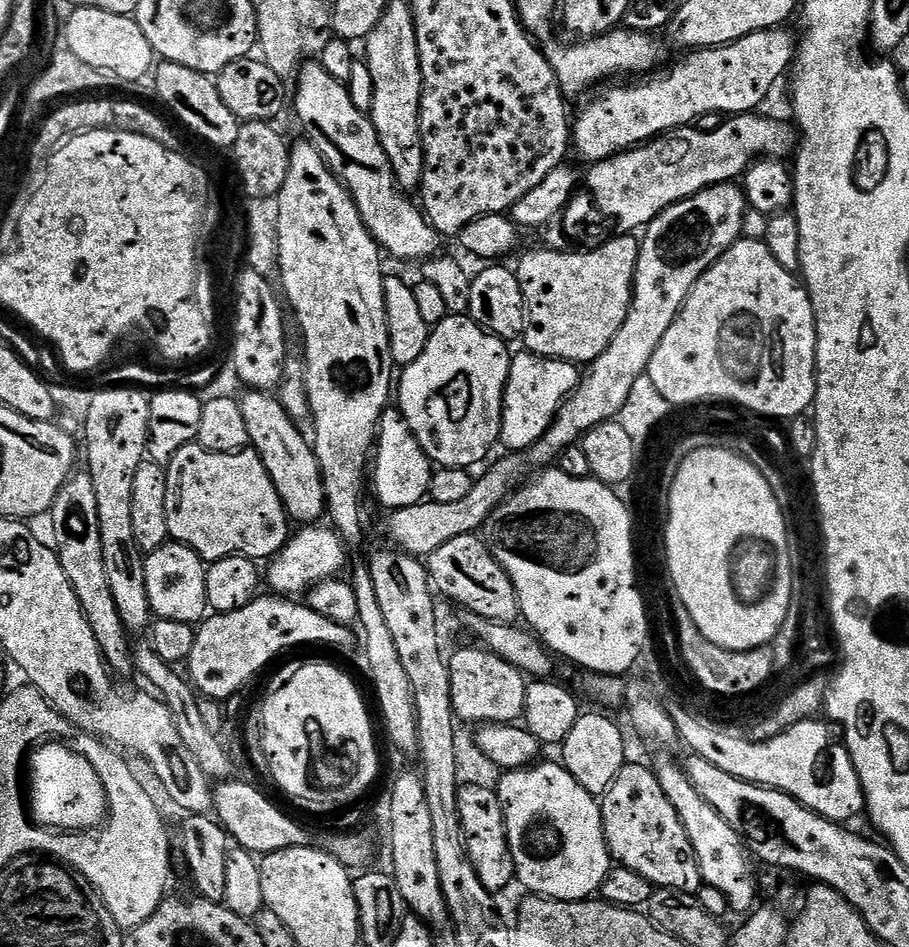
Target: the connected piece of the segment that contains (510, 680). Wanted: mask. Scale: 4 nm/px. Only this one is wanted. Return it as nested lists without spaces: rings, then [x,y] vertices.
[[[460,648],[456,653],[451,653],[448,660],[448,673],[450,674],[450,686],[452,687],[452,709],[456,711],[457,721],[480,720],[476,722],[491,722],[493,724],[515,724],[524,715],[524,703],[526,702],[526,690],[528,684],[523,672],[519,672],[510,662],[498,658],[487,648]]]

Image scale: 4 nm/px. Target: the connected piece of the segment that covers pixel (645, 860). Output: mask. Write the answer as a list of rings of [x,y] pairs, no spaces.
[[[625,763],[623,770],[617,774],[602,797],[600,813],[604,819],[604,837],[608,843],[608,853],[619,867],[634,870],[634,874],[642,874],[642,878],[646,878],[646,882],[656,888],[699,893],[702,887],[700,867],[696,861],[694,846],[690,846],[686,826],[682,826],[674,806],[670,806],[670,798],[662,794],[662,786],[658,786],[655,771],[647,763],[644,764]]]

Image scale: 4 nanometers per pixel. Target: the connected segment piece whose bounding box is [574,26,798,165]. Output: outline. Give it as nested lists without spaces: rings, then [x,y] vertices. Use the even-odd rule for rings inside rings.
[[[784,26],[767,28],[721,48],[701,48],[688,54],[669,72],[661,71],[639,82],[620,82],[600,90],[605,92],[597,91],[597,96],[581,110],[580,117],[577,120],[575,117],[574,152],[594,165],[676,128],[695,125],[706,114],[719,112],[729,117],[756,112],[779,82],[780,75],[793,67],[798,40],[788,30]]]

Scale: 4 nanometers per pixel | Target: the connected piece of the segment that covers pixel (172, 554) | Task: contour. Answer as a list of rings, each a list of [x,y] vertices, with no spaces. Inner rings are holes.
[[[169,542],[158,550],[147,553],[144,561],[146,570],[146,592],[153,613],[161,620],[186,622],[199,625],[209,615],[206,598],[206,561],[192,548],[184,544]]]

